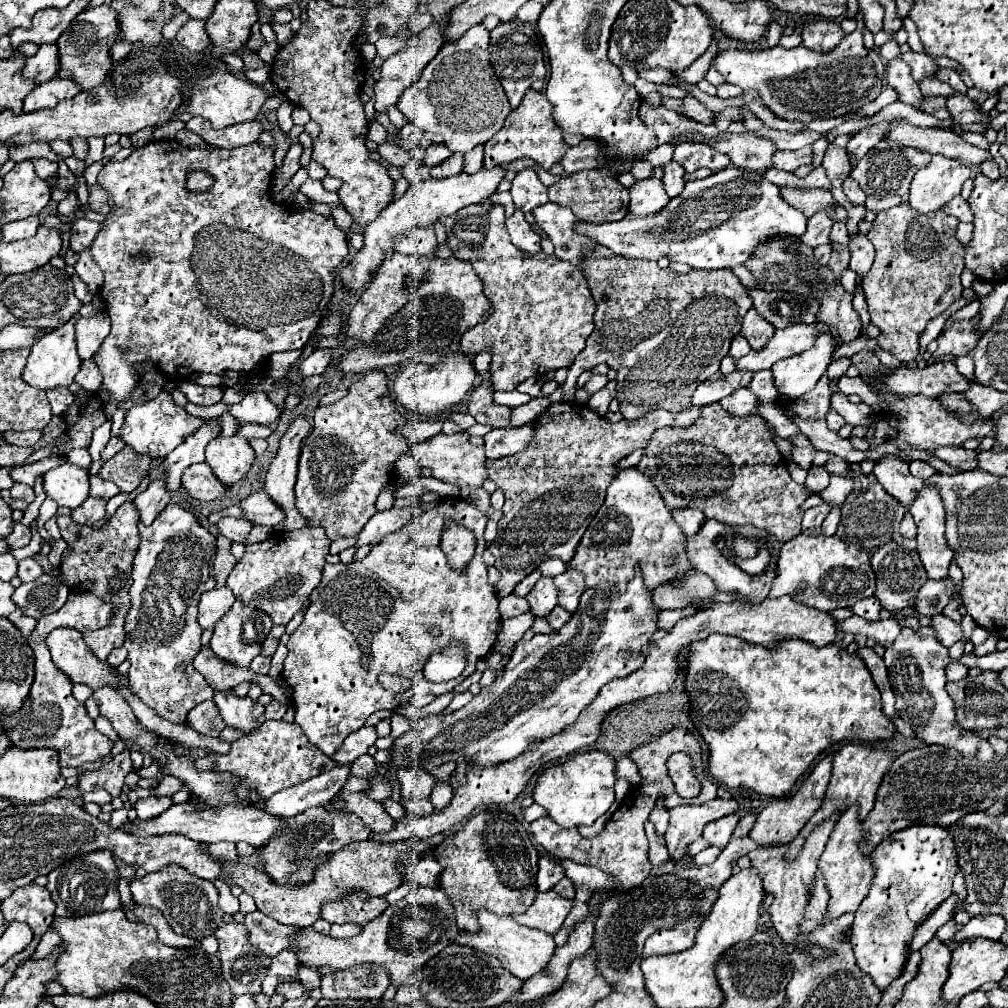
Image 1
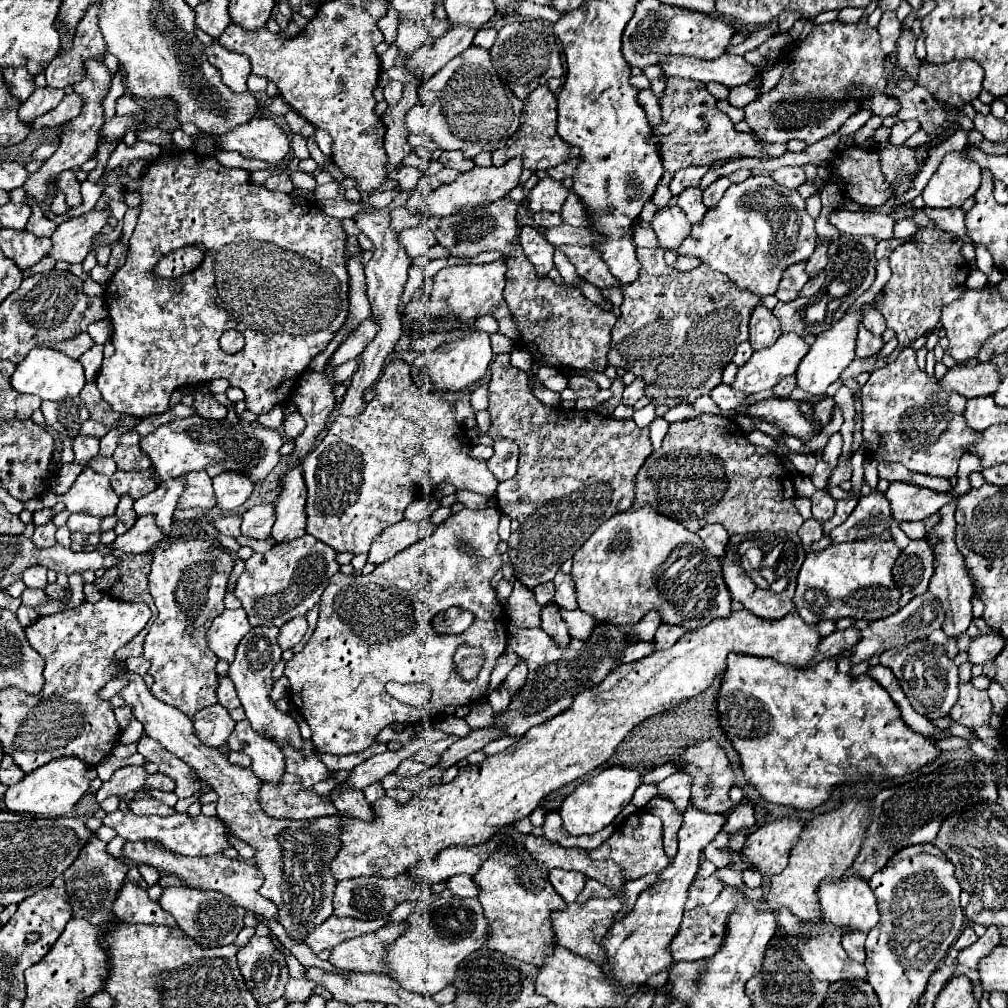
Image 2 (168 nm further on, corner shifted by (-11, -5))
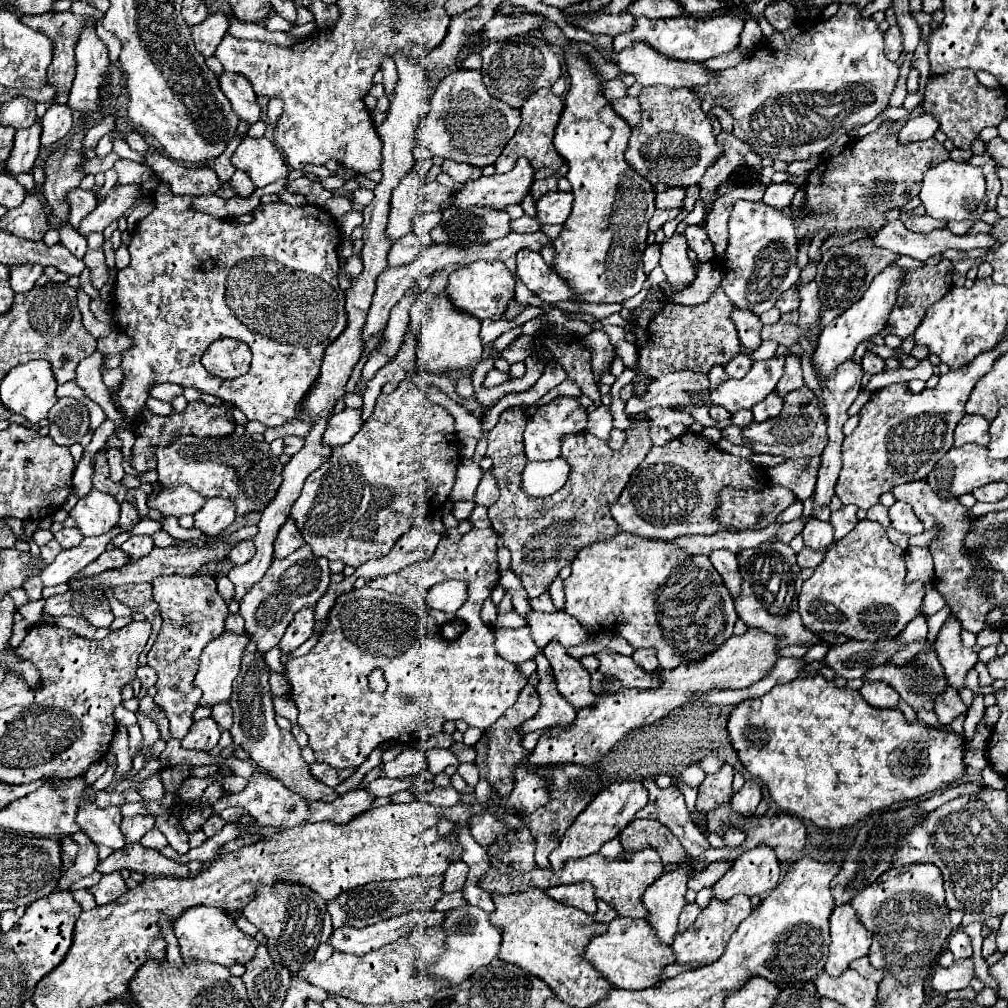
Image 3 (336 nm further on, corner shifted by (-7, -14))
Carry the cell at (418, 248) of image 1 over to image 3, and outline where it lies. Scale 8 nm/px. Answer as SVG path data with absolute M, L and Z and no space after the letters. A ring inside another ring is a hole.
M414 232L406 234L404 238L400 238L400 242L396 242L396 246L390 248L388 254L388 264L390 266L404 266L408 262L412 262L422 250L422 244L418 240L418 236Z

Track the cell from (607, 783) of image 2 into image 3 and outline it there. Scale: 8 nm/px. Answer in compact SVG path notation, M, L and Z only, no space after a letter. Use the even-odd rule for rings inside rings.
M624 780L602 788L596 794L596 798L586 806L586 810L578 814L576 820L570 824L570 828L564 832L564 836L560 838L560 846L550 854L550 866L558 870L570 858L584 858L596 854L604 842L618 836L634 820L634 814L640 808L644 808L646 802L648 802L648 790L640 782Z

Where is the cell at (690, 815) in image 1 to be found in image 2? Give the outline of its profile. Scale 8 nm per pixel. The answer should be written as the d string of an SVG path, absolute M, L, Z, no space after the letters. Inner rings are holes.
M688 805L688 809L684 811L684 823L678 831L676 857L664 869L664 873L658 875L658 881L650 889L640 893L628 917L616 923L610 935L602 941L602 947L606 949L608 963L612 965L612 969L608 965L600 965L600 967L608 977L616 977L616 981L620 981L622 985L642 985L654 973L666 969L672 963L670 943L672 943L672 937L678 933L688 889L702 861L702 849L716 837L716 833L722 829L724 823L726 823L724 815L704 813L694 805Z

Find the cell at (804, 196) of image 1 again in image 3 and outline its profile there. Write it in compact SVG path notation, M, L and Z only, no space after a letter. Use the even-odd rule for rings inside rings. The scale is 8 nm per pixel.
M900 220L890 222L882 226L874 236L870 236L876 246L888 248L896 254L912 256L916 260L926 260L934 254L944 252L946 248L956 248L956 250L972 250L972 248L990 248L994 238L988 234L962 234L956 236L948 228L942 230L932 230L930 234L916 234Z

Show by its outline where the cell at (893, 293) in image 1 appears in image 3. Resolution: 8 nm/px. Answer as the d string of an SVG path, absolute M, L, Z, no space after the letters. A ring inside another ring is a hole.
M942 258L940 264L936 266L922 266L922 268L916 268L916 270L906 270L904 274L904 282L902 286L898 288L898 300L896 300L896 306L892 308L890 316L888 316L888 324L886 324L886 330L890 334L896 334L896 336L902 336L902 338L908 338L916 332L916 328L920 326L926 310L942 300L950 290L952 290L952 262Z

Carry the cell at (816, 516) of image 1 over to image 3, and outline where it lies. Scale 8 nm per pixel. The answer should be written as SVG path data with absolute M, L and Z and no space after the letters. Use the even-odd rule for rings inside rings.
M852 504L842 506L840 510L832 512L830 522L832 522L834 530L836 530L836 532L834 532L836 540L842 540L842 538L844 538L844 536L858 524L858 516L856 516L856 512L858 512L858 508L852 506Z

